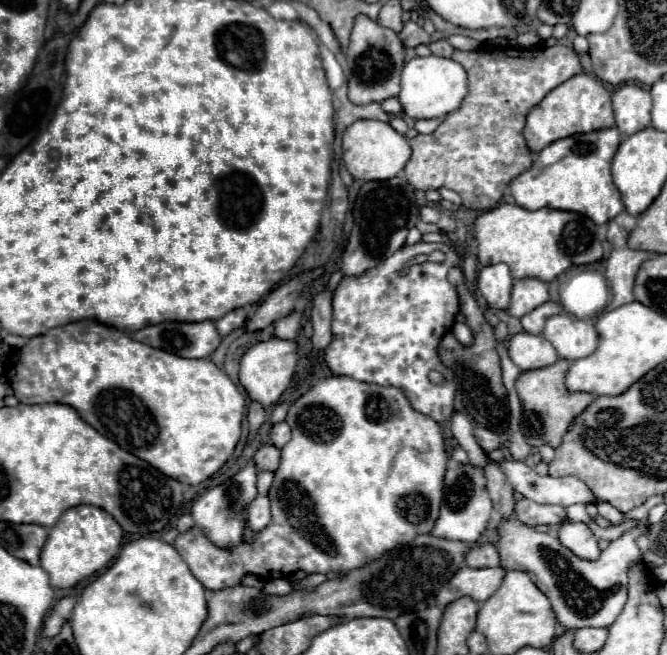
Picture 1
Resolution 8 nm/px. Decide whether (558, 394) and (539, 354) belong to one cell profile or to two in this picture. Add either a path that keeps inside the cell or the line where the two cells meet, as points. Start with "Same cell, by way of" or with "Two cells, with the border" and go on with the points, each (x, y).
Two cells, with the border (522, 372), (549, 367), (550, 365), (554, 365), (554, 363), (556, 363), (556, 361), (558, 361), (559, 358)

